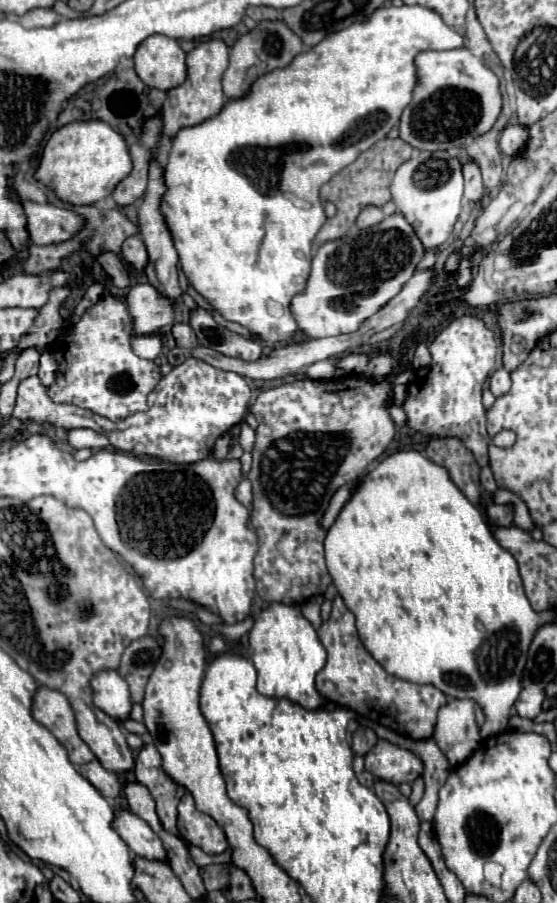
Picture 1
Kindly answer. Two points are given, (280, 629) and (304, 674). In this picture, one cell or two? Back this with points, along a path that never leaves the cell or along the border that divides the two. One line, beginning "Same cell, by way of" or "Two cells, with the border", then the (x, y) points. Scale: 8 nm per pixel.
Same cell, by way of (295, 651)

